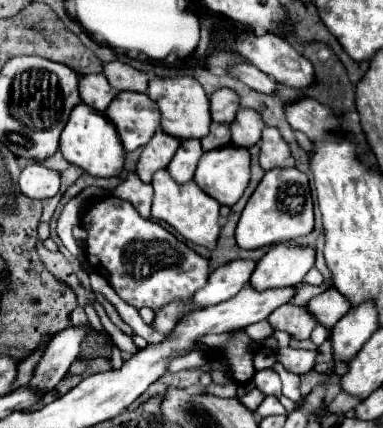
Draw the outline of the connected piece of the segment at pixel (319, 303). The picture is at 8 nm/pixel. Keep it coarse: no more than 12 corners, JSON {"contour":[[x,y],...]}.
{"contour":[[331,286],[311,298],[307,310],[333,328],[349,310],[349,298]]}

